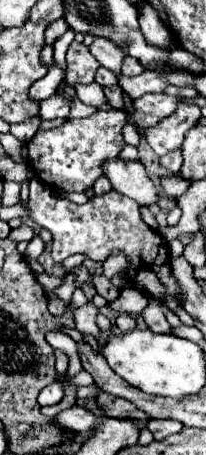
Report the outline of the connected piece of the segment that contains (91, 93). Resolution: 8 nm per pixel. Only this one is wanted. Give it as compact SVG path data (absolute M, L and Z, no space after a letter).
M91 83L89 87L87 85L77 85L75 87L77 91L77 97L85 103L85 105L93 105L93 107L105 107L105 95L103 95L103 89L97 85L97 83Z

